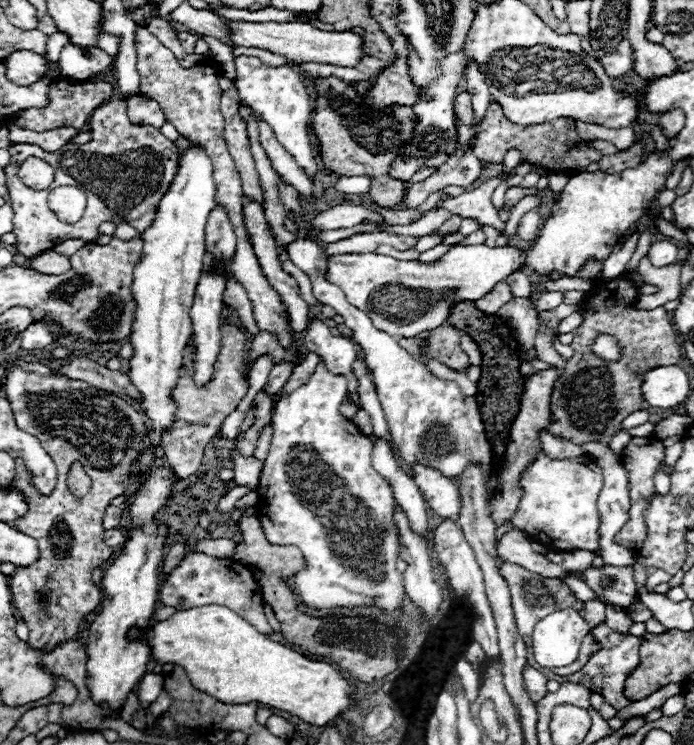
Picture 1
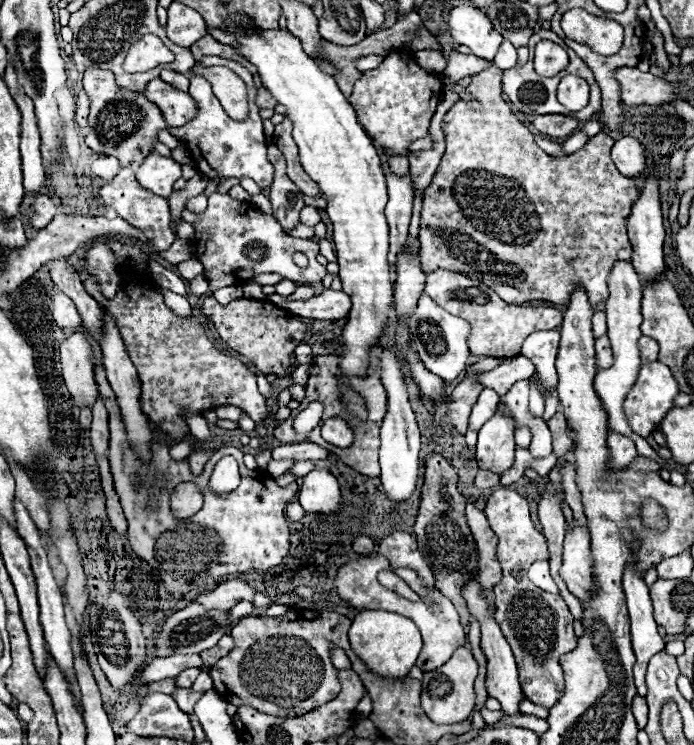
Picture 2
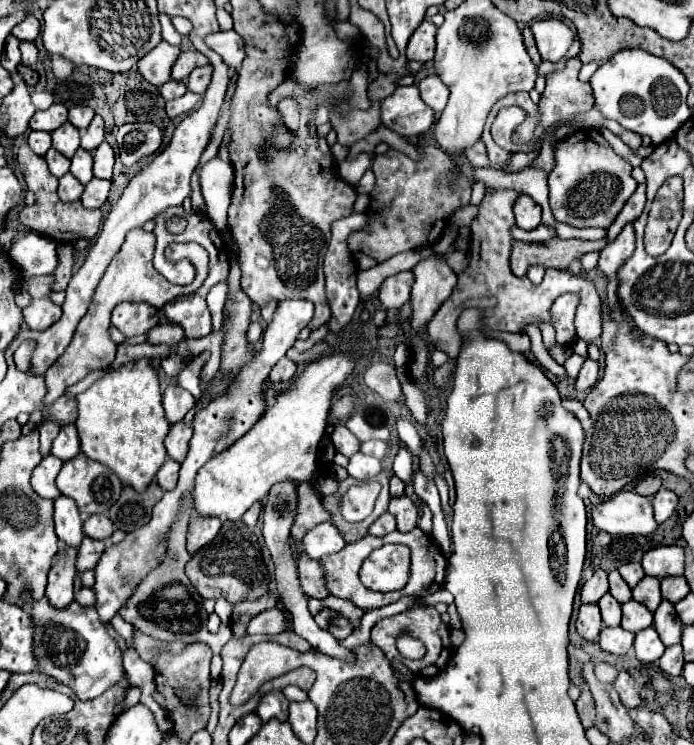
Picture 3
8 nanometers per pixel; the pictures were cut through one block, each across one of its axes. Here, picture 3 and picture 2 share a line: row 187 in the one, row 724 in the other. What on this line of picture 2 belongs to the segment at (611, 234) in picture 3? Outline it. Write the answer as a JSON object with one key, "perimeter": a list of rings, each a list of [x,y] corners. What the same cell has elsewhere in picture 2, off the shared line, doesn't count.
{"perimeter":[[[636,696],[632,700],[632,712],[634,712],[634,718],[636,718],[638,726],[644,728],[646,720],[648,720],[648,708],[646,708],[646,700],[642,696]]]}

